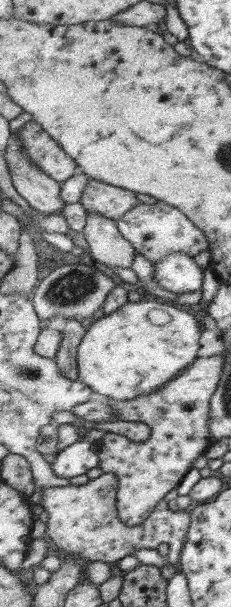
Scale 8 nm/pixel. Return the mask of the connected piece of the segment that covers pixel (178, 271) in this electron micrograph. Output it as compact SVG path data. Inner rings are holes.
M170 253L168 258L162 259L155 263L155 279L160 286L173 292L174 295L188 294L188 292L196 292L202 288L204 284L204 267L199 262L198 258L190 256L188 253Z

